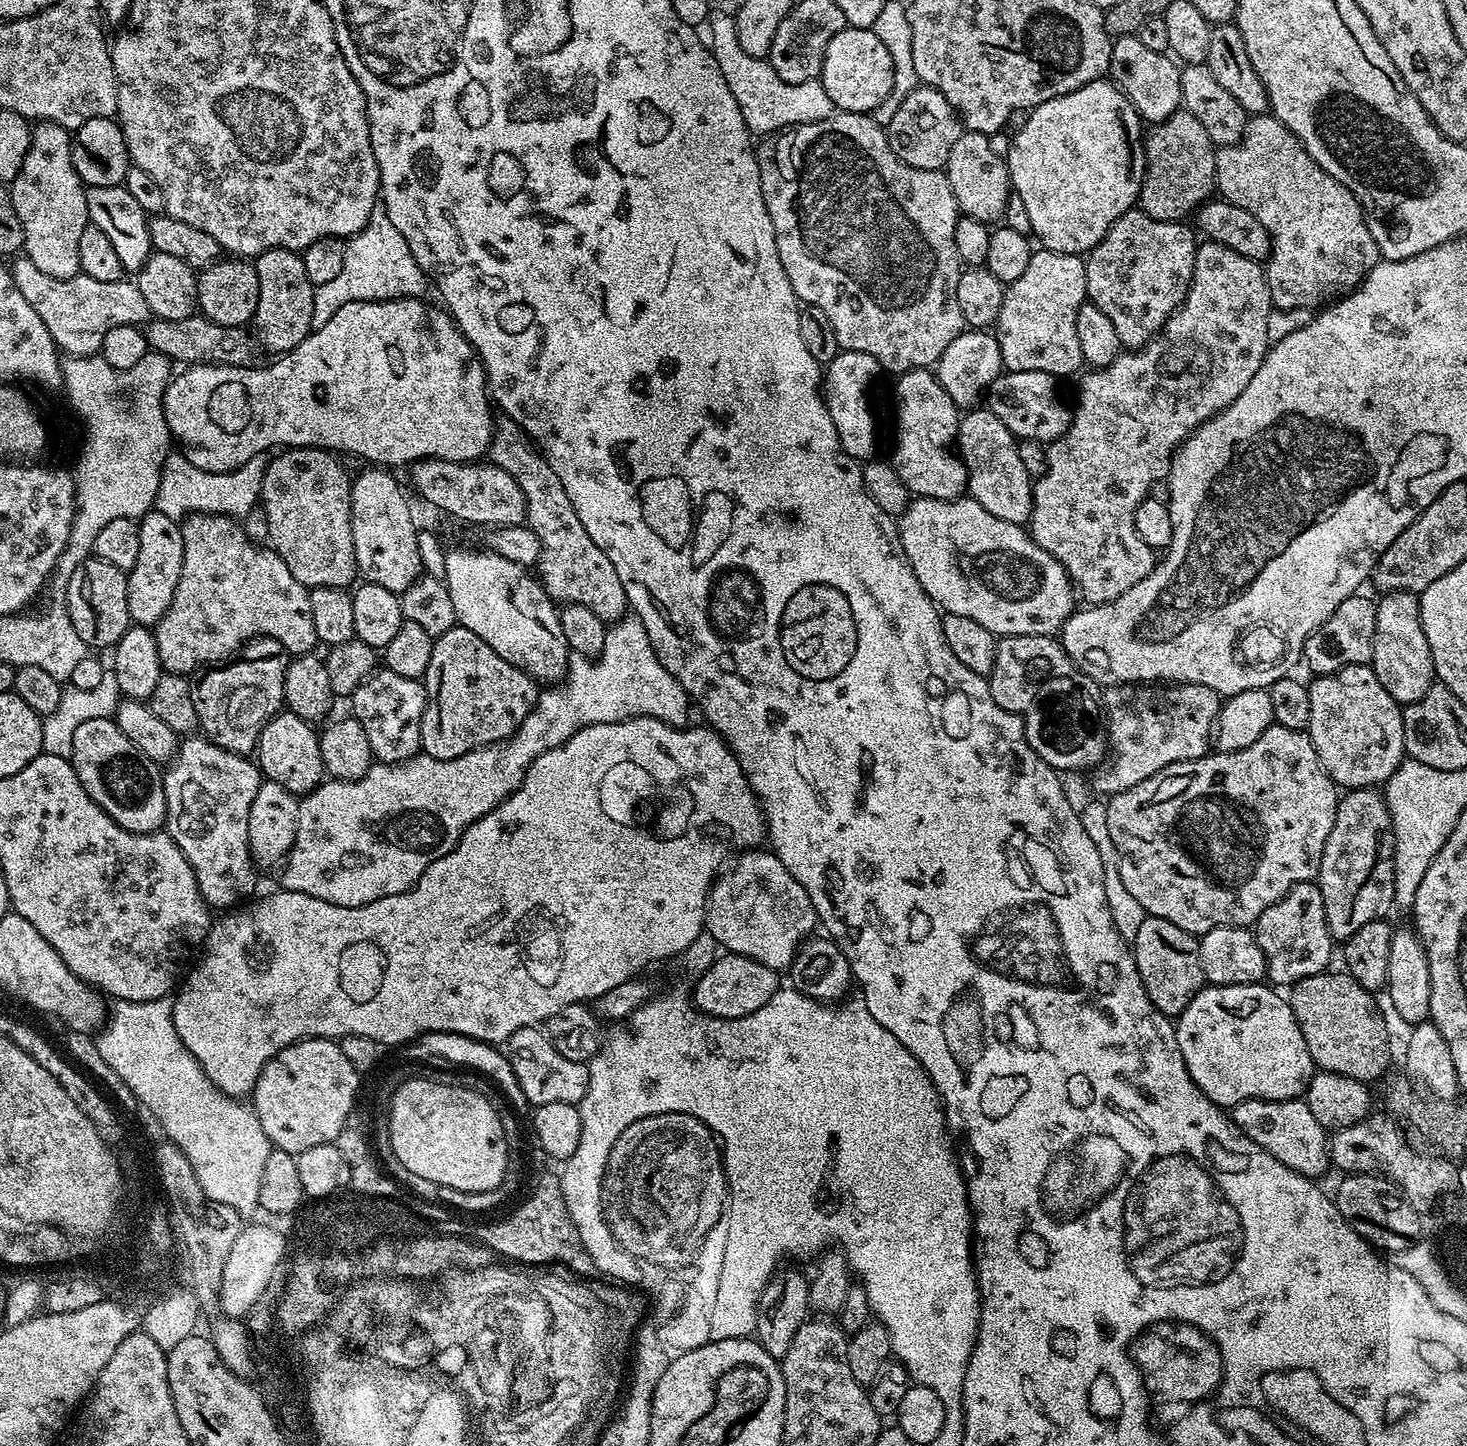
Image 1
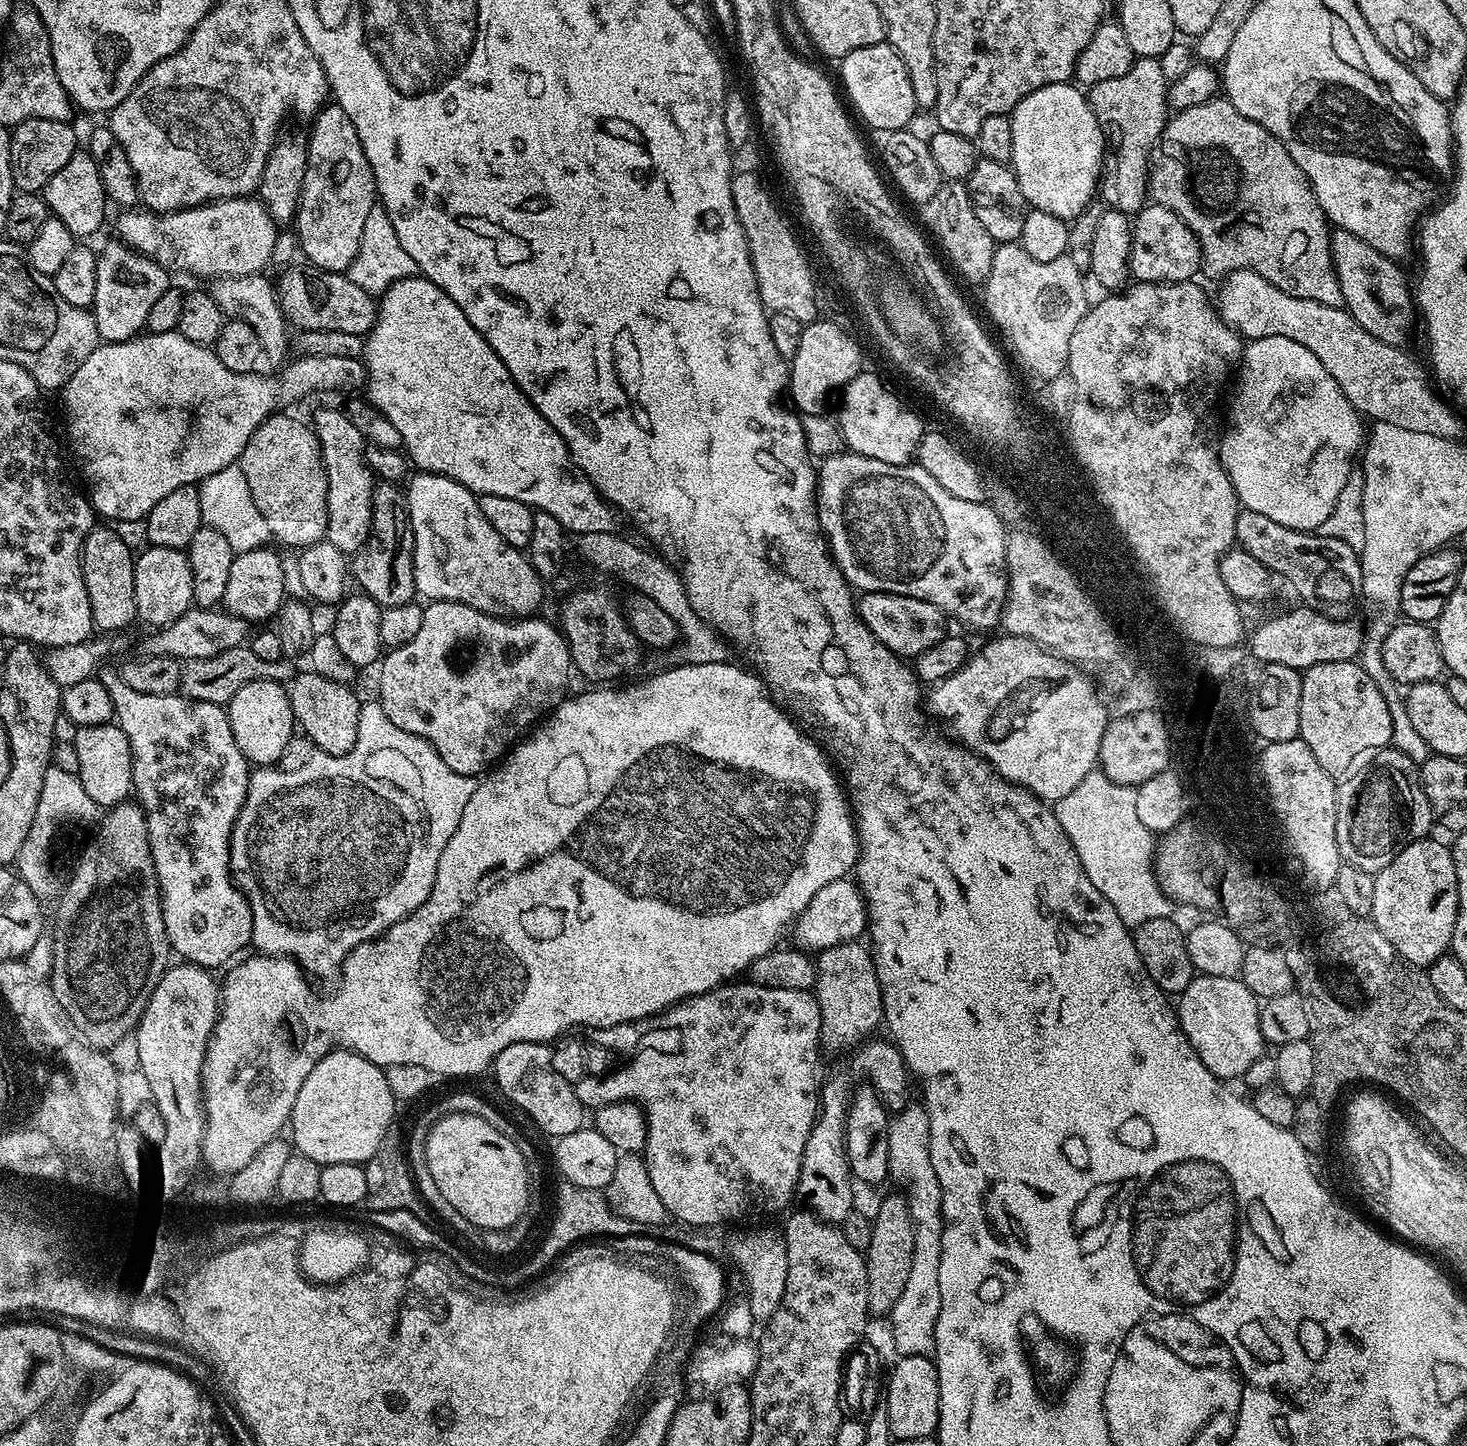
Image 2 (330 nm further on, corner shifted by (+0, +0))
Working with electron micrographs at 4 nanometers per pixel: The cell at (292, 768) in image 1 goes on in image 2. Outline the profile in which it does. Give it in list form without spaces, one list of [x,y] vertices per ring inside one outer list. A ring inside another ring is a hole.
[[[275,680],[246,682],[242,690],[226,705],[230,730],[234,730],[234,742],[247,760],[256,766],[272,766],[282,758],[286,742],[294,734],[294,717],[292,703],[288,697],[287,687]]]

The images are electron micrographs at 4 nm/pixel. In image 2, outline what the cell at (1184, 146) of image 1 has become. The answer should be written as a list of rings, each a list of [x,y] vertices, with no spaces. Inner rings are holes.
[[[1141,56],[1133,59],[1126,74],[1093,84],[1087,93],[1088,103],[1100,123],[1100,129],[1104,131],[1106,141],[1104,171],[1100,173],[1098,196],[1113,212],[1135,214],[1149,199],[1148,166],[1152,151],[1159,144],[1162,130],[1170,119],[1169,83],[1162,74],[1159,59]]]

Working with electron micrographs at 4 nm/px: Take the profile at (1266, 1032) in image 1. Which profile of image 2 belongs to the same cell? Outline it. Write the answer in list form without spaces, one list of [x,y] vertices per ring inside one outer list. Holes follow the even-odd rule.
[[[1197,975],[1186,986],[1184,992],[1179,993],[1178,1015],[1180,1018],[1180,1030],[1186,1034],[1190,1046],[1202,1058],[1206,1070],[1225,1082],[1243,1077],[1244,1072],[1253,1062],[1258,1062],[1260,1056],[1265,1055],[1266,1041],[1262,1038],[1260,1029],[1260,1004],[1258,998],[1244,984],[1243,980],[1231,976],[1230,978],[1214,978],[1213,976]]]

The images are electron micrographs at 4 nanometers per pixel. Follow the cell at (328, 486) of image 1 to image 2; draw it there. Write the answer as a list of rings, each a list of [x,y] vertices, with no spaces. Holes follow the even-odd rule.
[[[292,414],[267,416],[250,434],[246,450],[242,450],[238,461],[246,482],[250,482],[250,494],[254,494],[254,506],[262,510],[266,526],[270,526],[273,537],[288,547],[288,550],[303,550],[314,546],[328,535],[328,475],[324,469],[324,459],[320,453],[320,440],[316,437],[313,425],[294,417]]]

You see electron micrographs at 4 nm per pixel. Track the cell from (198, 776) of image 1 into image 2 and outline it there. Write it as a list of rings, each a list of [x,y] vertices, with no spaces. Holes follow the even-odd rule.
[[[115,667],[107,668],[103,669],[102,679],[115,704],[115,723],[130,742],[132,786],[135,799],[144,809],[154,870],[160,883],[168,944],[181,961],[216,970],[224,963],[235,961],[241,955],[239,952],[252,943],[252,911],[248,897],[232,879],[232,827],[240,817],[248,793],[250,761],[238,750],[227,711],[221,705],[189,700],[183,694],[138,694],[118,679]]]

